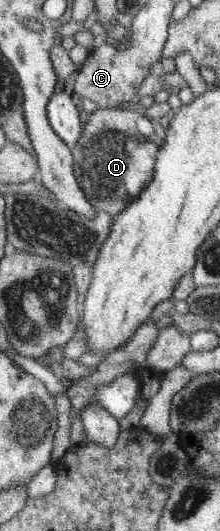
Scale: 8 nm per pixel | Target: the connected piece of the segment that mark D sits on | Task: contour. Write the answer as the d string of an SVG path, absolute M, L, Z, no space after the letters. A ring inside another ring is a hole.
M116 107L98 108L87 114L85 129L71 153L77 183L94 210L117 215L146 190L165 137L159 121L142 112Z

